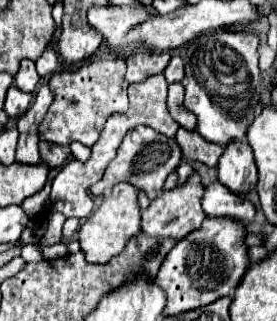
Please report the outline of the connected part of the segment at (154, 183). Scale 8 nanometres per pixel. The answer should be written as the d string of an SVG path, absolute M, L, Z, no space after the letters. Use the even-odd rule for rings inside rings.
M139 125L123 137L115 159L107 165L103 179L99 183L95 183L89 189L89 193L91 195L103 195L103 191L109 191L115 183L131 183L135 189L147 193L149 199L155 199L161 193L167 175L179 165L179 161L181 161L181 149L175 143L175 139L169 139L165 135L155 133L151 127Z

